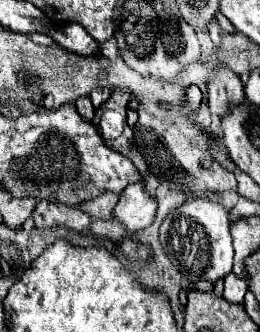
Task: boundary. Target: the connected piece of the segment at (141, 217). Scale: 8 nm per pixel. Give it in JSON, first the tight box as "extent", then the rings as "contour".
{"extent":[114,180,156,234],"contour":[[[140,180],[122,190],[120,200],[114,208],[114,218],[124,224],[126,232],[136,234],[138,230],[144,230],[146,226],[150,226],[150,222],[154,222],[156,206],[156,198],[146,192],[144,180]]]}

